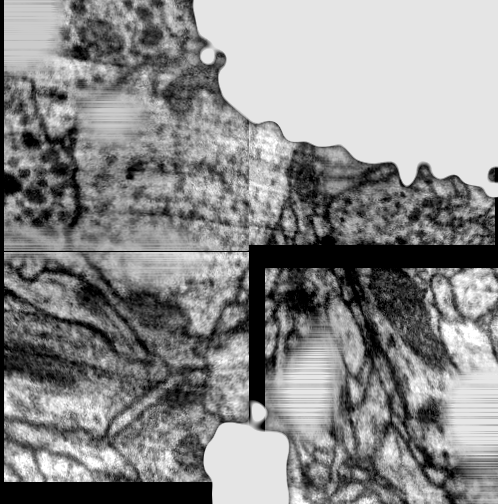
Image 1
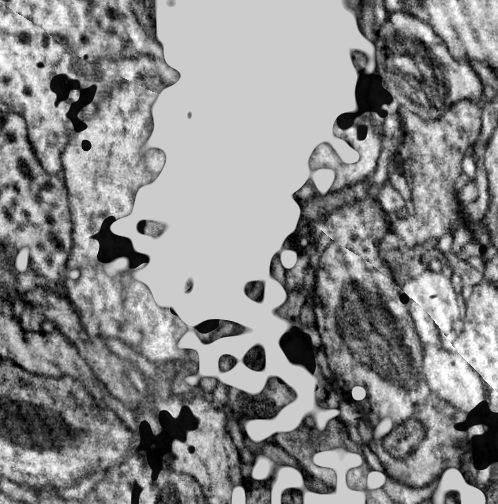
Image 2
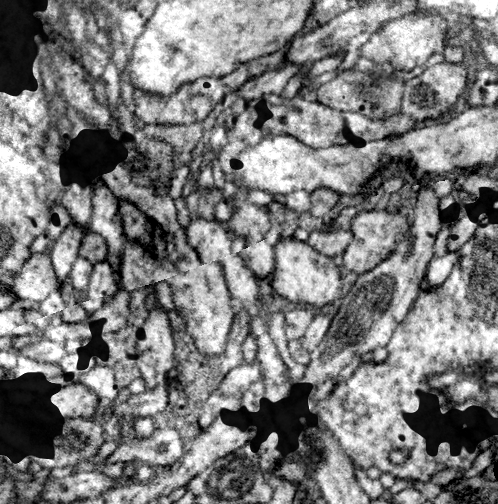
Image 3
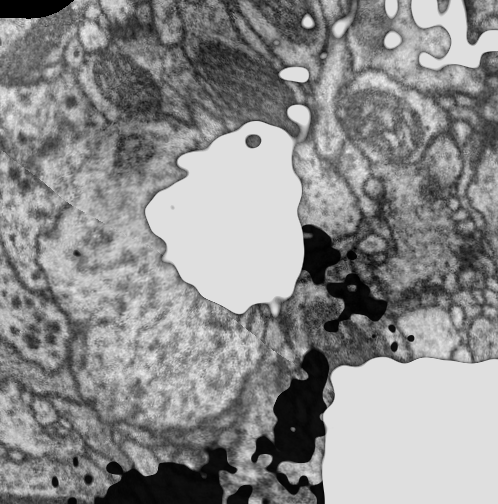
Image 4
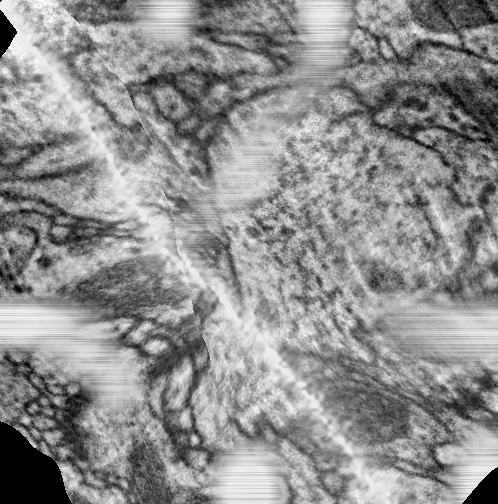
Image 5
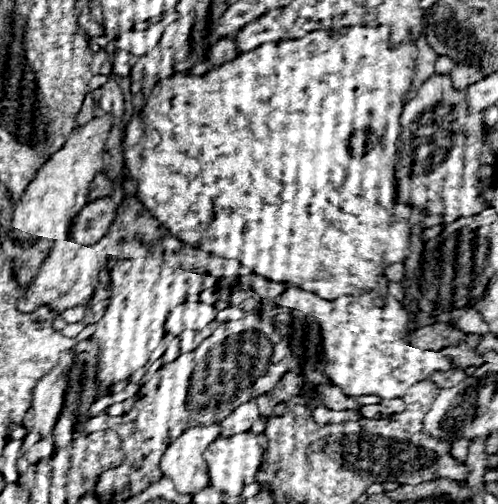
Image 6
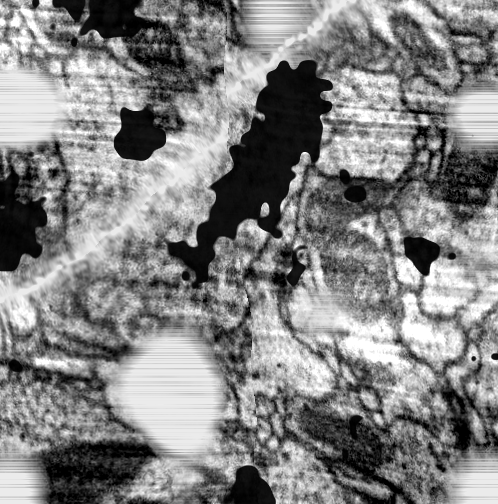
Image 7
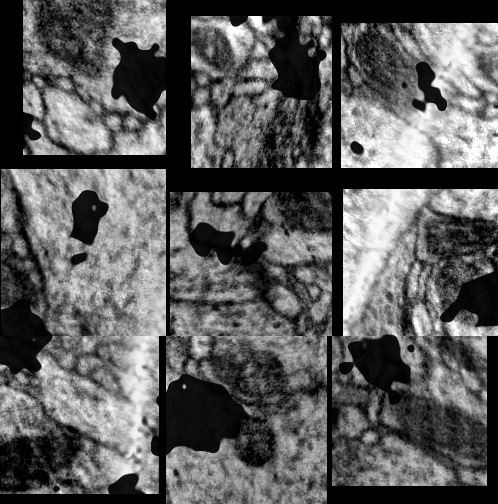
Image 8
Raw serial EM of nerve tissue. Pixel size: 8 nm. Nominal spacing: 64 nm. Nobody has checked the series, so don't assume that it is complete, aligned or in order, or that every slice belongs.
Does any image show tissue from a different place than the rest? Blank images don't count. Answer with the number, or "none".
3

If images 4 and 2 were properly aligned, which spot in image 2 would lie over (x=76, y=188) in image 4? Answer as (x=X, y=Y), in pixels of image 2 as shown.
(x=129, y=117)

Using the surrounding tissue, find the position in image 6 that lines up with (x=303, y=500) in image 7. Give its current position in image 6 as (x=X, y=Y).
(x=8, y=365)

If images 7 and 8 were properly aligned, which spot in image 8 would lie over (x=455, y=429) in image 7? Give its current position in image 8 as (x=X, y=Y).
(x=258, y=288)

